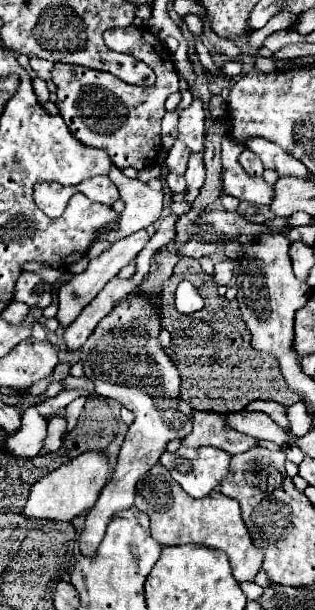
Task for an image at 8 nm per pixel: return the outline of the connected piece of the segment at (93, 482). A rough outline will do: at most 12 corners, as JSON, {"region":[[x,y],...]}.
{"region":[[86,451],[36,481],[24,515],[86,515],[110,459]]}

